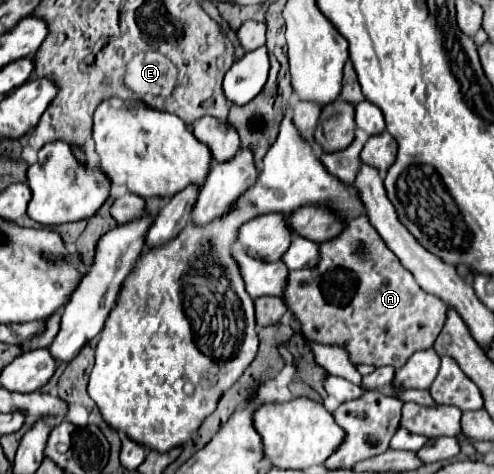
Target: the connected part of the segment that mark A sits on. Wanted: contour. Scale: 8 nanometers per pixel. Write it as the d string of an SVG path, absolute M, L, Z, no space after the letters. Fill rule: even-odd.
M365 215L353 219L337 237L319 245L319 263L315 267L289 273L283 301L291 315L301 323L301 331L309 341L347 349L353 365L393 365L395 369L401 369L415 351L435 343L447 311L447 305L439 301L439 297L425 293L411 273L399 265L399 257L387 249ZM359 245L363 245L363 253L357 251Z

